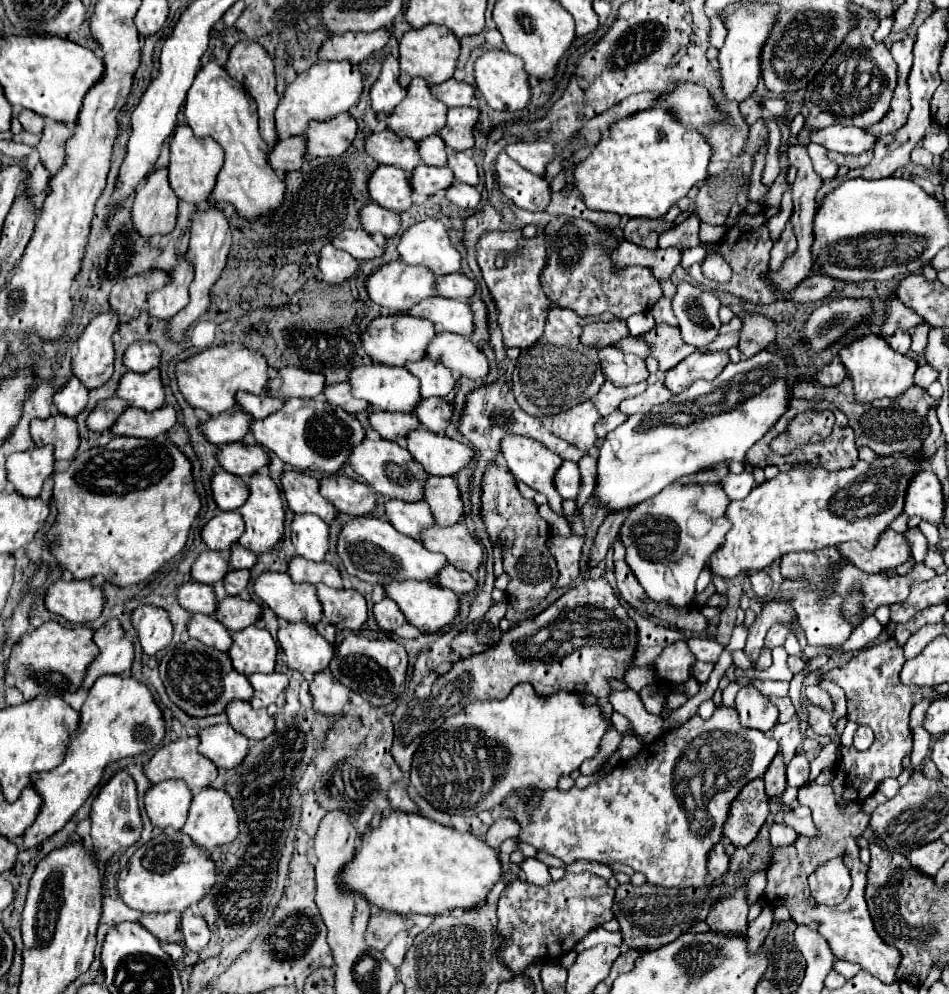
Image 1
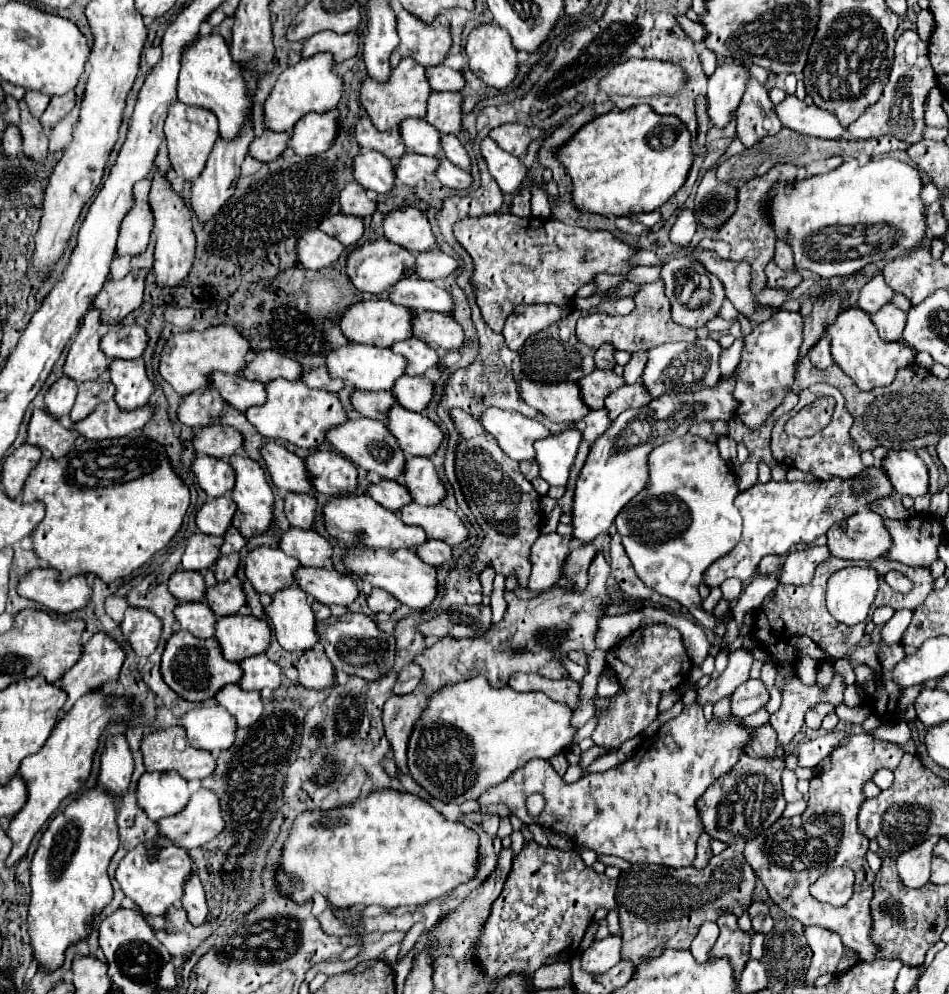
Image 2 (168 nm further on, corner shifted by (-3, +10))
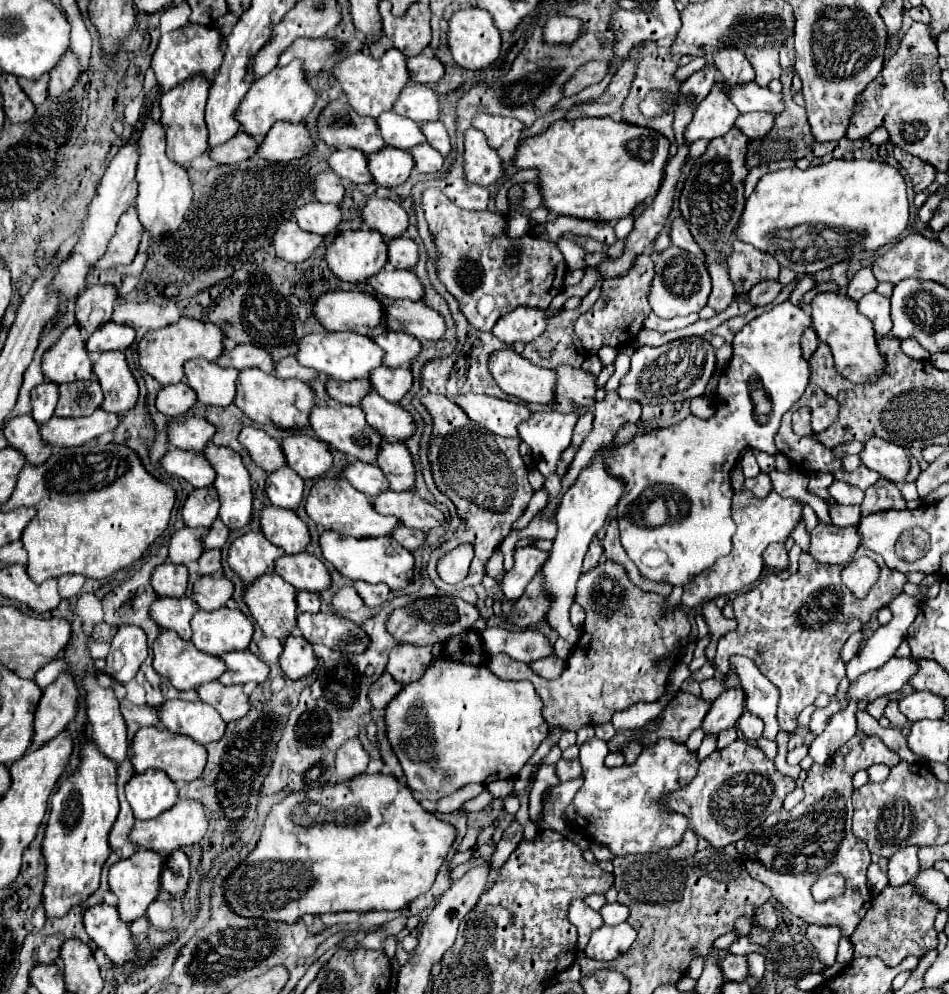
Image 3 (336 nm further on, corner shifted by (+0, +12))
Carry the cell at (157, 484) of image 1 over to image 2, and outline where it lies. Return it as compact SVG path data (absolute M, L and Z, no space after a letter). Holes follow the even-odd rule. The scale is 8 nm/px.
M125 436L101 442L83 442L61 460L43 456L31 470L21 500L43 502L47 508L39 528L31 534L33 550L43 562L59 572L59 580L91 572L103 582L113 582L143 566L177 534L189 508L189 496L189 488L171 470L163 446L143 436Z

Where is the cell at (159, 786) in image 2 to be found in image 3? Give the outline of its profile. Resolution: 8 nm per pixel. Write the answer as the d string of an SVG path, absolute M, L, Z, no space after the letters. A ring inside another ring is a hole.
M146 770L144 774L134 774L126 784L126 800L130 802L136 820L150 820L164 810L170 810L178 802L178 788L162 770Z

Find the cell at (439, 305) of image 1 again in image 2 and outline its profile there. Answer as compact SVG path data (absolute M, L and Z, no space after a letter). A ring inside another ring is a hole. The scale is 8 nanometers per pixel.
M403 278L395 288L389 292L389 300L413 308L413 310L433 310L433 312L445 312L451 314L453 310L453 300L451 294L439 286L435 286L429 280L421 278Z

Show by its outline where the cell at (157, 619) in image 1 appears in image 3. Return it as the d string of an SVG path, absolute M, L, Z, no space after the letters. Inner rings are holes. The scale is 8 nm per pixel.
M122 624L116 632L116 636L112 638L112 650L120 650L124 654L126 662L124 662L122 670L118 674L114 674L114 678L118 682L126 684L128 680L132 680L136 676L136 670L148 656L148 642L146 642L144 630L140 630L138 626L132 626L132 624Z

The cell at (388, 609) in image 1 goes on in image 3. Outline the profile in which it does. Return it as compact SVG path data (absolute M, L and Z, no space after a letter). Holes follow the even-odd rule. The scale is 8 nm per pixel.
M354 582L356 592L360 594L360 598L364 600L364 604L368 608L380 608L388 598L390 598L390 590L384 584L368 584L368 582Z

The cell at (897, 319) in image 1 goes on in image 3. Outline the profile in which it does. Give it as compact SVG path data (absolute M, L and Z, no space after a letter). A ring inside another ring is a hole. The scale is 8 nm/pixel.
M862 268L854 274L854 278L850 280L848 288L846 288L846 294L852 298L852 300L860 300L864 294L868 292L874 292L878 286L878 280L874 278L872 274L872 268Z

